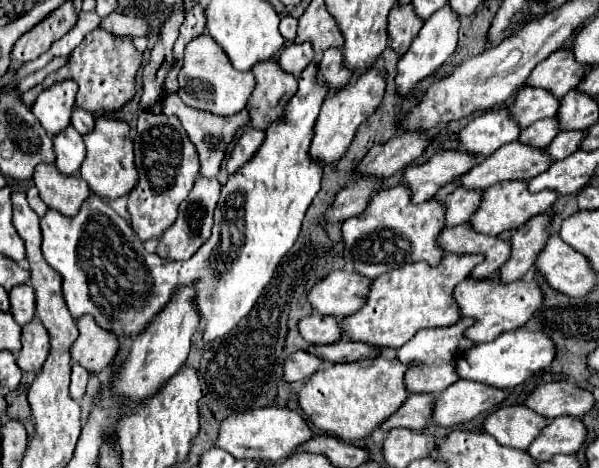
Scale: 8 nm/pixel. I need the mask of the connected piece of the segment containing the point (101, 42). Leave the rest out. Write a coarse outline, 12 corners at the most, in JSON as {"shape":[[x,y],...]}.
{"shape":[[97,28],[67,64],[23,94],[33,104],[49,84],[73,78],[87,112],[133,98],[141,52]]}

